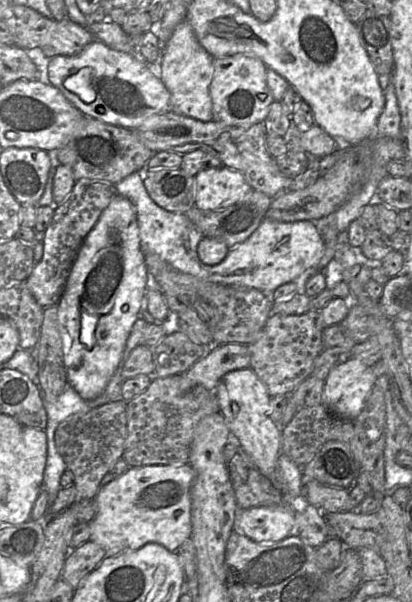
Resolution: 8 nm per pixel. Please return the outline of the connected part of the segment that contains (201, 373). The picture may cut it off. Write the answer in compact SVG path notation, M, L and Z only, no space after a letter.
M225 343L212 345L212 351L181 373L181 390L203 386L215 391L220 379L228 372L249 368L250 351L246 344Z

